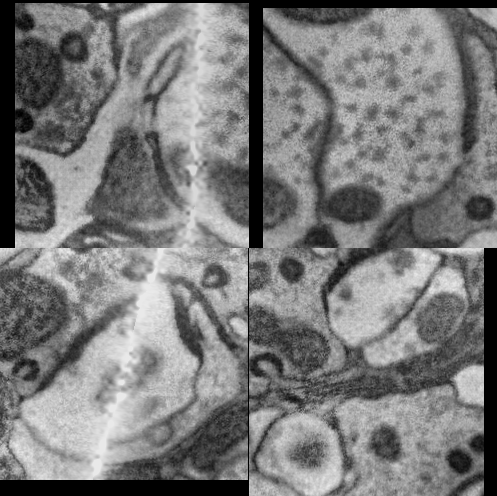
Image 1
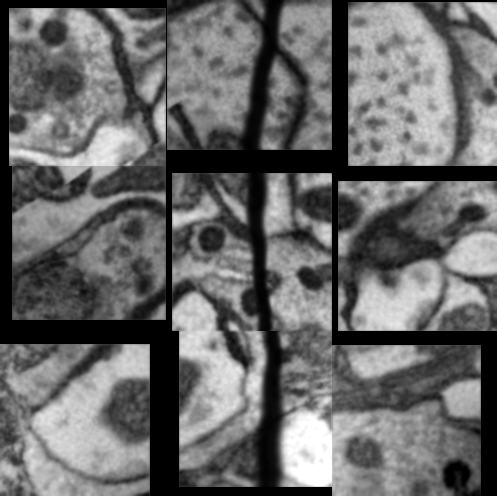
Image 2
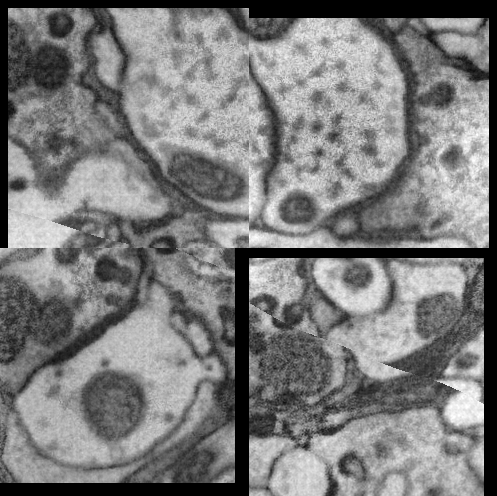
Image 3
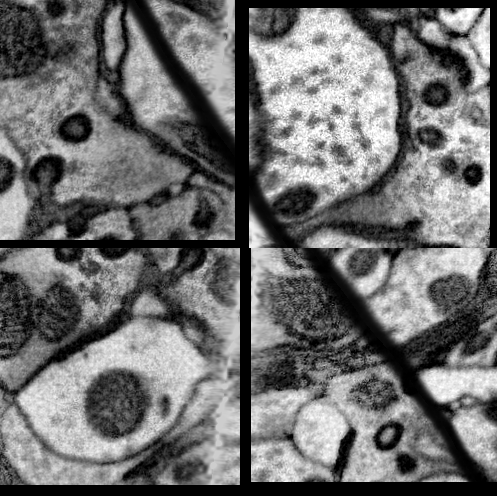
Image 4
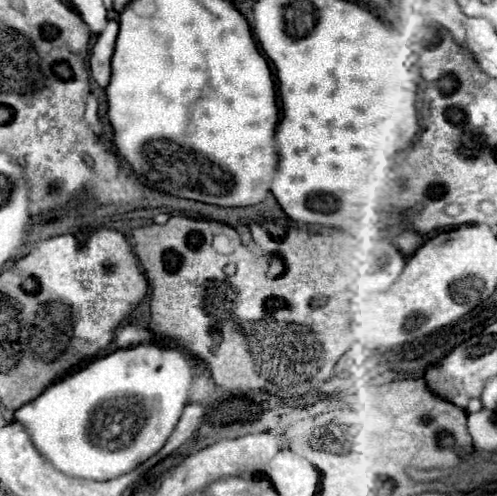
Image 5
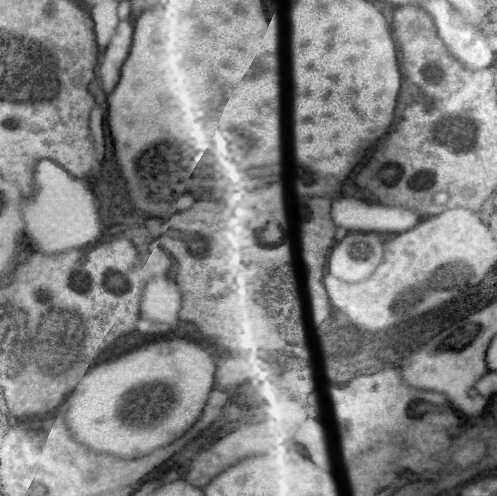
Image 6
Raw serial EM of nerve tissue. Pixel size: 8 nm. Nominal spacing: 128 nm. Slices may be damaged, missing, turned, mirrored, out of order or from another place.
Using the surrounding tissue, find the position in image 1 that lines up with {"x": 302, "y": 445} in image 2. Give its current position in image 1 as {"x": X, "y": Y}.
{"x": 295, "y": 452}

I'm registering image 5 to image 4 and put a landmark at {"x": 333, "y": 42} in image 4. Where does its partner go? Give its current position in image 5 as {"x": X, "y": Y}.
{"x": 357, "y": 42}

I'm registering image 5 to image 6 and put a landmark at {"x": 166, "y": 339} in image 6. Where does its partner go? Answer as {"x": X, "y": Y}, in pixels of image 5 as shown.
{"x": 139, "y": 354}

